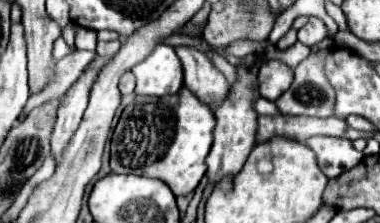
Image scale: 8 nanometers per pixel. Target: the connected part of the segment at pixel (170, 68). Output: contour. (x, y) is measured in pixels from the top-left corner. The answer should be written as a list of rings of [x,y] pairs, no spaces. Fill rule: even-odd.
[[[157,44],[155,50],[133,70],[137,80],[137,94],[145,96],[165,96],[177,94],[183,86],[183,66],[175,54],[173,46]]]

